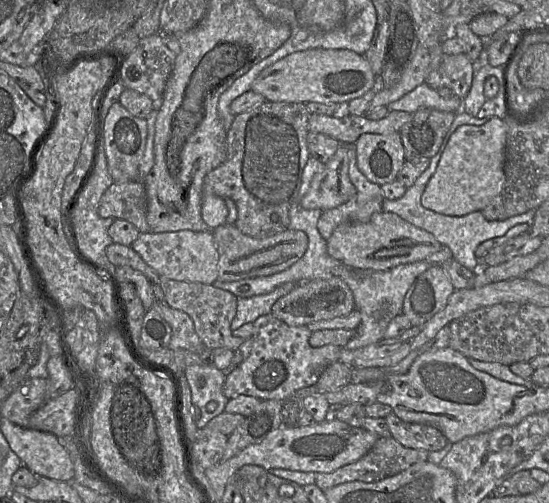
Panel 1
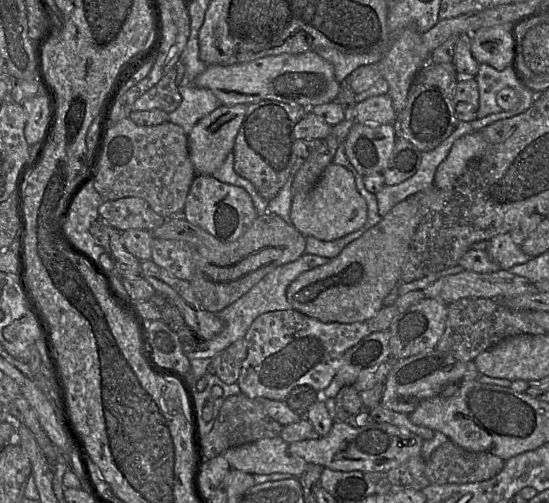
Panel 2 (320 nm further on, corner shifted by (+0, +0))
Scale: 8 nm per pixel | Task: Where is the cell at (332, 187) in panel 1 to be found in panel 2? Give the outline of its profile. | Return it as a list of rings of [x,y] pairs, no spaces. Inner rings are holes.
[[[332,162],[310,191],[296,193],[292,197],[290,217],[292,225],[304,236],[331,241],[344,237],[365,224],[367,203],[356,188],[353,173]]]

